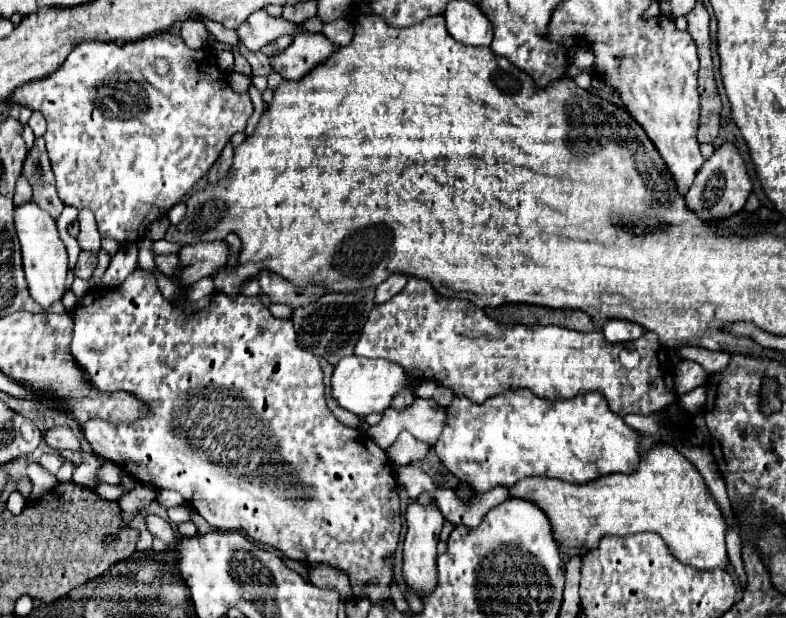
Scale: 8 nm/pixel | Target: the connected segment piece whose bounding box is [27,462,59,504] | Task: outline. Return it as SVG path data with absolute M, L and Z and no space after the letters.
M29 462L29 478L31 478L33 488L35 488L35 492L31 492L31 496L27 498L29 504L39 502L43 494L47 494L49 490L53 490L53 488L59 484L57 478L55 478L53 474L49 474L49 470L45 470L45 468L39 466L39 464L35 466L33 462Z

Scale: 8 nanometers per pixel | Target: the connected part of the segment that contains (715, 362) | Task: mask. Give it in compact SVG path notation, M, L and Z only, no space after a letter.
M681 346L681 348L677 348L677 354L685 356L685 360L693 360L693 362L701 364L709 376L721 374L731 360L731 356L727 352L713 352L713 350L705 350L705 348L697 348L697 346Z

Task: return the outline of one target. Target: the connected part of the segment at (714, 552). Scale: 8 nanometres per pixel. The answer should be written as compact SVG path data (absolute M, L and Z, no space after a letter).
M657 444L649 454L645 454L639 462L639 468L633 474L609 474L589 484L567 484L555 478L523 478L515 486L511 486L511 496L519 496L525 500L535 502L543 508L547 518L553 526L553 536L559 544L565 546L585 546L597 548L603 536L629 536L637 532L655 532L659 534L671 552L683 562L691 564L699 570L725 570L729 566L729 556L725 548L725 534L727 522L721 514L721 508L713 494L709 492L707 484L699 470L673 446Z

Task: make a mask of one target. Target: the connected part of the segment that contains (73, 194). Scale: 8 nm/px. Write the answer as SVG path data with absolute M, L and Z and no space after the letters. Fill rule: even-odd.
M163 32L163 34L153 34L135 42L127 42L123 46L119 44L103 44L103 42L83 42L83 46L77 46L69 56L67 62L63 62L63 66L59 66L59 70L55 70L53 74L49 74L43 80L35 80L25 84L23 88L17 88L15 94L9 98L9 102L27 106L31 110L39 110L45 120L47 120L47 132L45 132L45 142L47 142L47 152L53 164L53 172L55 172L55 180L57 180L57 192L59 198L65 204L71 204L75 208L87 208L95 214L97 220L97 228L101 236L109 236L113 238L117 244L129 244L129 242L137 242L139 238L145 236L147 228L151 226L151 222L155 222L157 218L163 218L165 214L169 214L169 210L181 202L181 198L203 178L209 174L211 166L215 164L215 160L219 158L221 150L229 144L231 136L235 132L245 132L247 120L253 116L253 102L249 98L249 92L235 92L231 88L231 84L227 82L227 72L223 72L217 64L217 58L213 54L211 48L199 48L199 50L191 50L183 38L179 34L173 32ZM163 58L169 62L169 70L167 74L157 74L155 70L155 62Z

